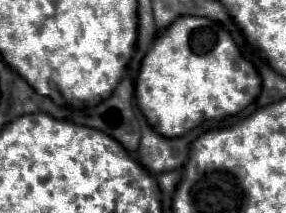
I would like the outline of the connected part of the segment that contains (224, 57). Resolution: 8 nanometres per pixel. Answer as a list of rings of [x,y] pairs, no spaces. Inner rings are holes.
[[[179,17],[171,27],[167,27],[147,51],[141,61],[141,71],[137,77],[135,99],[145,115],[151,129],[163,137],[183,137],[193,127],[203,121],[221,121],[229,115],[243,111],[261,93],[261,77],[251,61],[247,61],[237,49],[229,31],[219,27],[217,21],[205,17]]]

